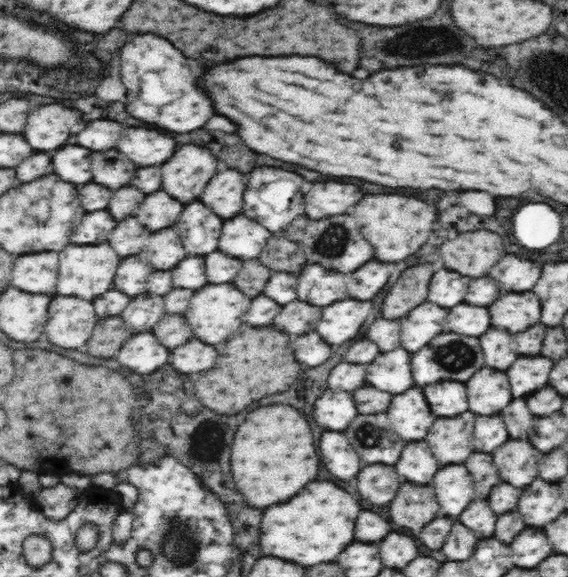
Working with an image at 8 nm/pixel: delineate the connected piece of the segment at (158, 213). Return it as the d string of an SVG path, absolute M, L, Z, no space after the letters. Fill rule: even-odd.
M163 190L149 194L137 208L137 218L143 226L147 226L151 232L169 228L179 220L179 214L183 210L183 204L179 200L167 196Z

